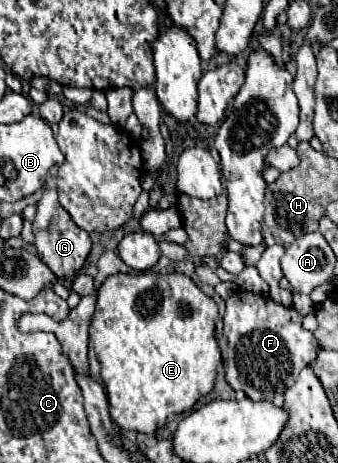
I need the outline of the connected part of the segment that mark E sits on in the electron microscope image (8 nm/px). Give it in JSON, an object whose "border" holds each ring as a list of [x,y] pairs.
{"border":[[[147,271],[138,274],[119,273],[105,278],[105,282],[101,284],[99,294],[97,294],[97,310],[95,310],[91,328],[89,328],[89,368],[91,368],[91,376],[95,376],[95,380],[105,384],[109,414],[121,430],[135,430],[135,432],[143,432],[143,434],[153,434],[155,430],[165,426],[165,422],[171,414],[183,414],[183,412],[191,410],[193,404],[201,396],[211,392],[215,376],[217,376],[218,364],[222,364],[220,348],[215,340],[215,318],[217,318],[217,304],[209,296],[205,296],[195,286],[195,282],[185,274],[177,272],[155,274],[155,272]]]}

